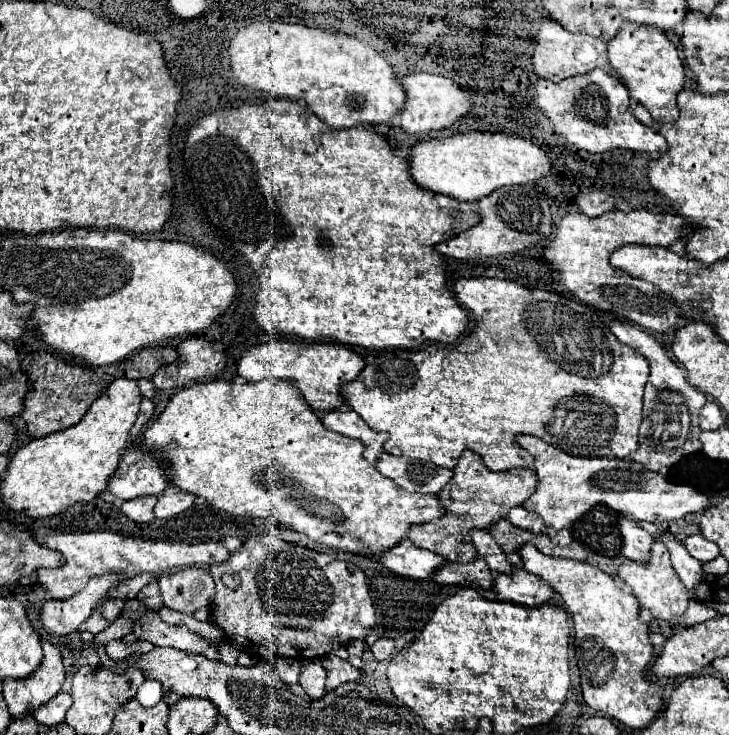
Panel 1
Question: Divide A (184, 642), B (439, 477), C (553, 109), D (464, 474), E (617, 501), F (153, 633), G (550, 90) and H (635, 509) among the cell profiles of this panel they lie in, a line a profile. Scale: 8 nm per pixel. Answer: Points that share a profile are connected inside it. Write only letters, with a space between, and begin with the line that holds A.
A F
B
C G
D
E H

